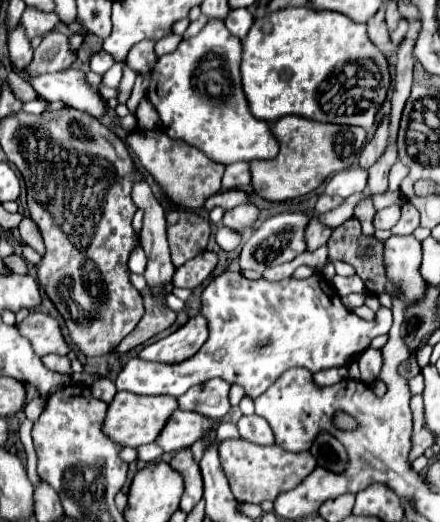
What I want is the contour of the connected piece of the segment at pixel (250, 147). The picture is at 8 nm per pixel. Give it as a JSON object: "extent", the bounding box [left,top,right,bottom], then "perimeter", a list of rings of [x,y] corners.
{"extent":[146,19,278,165],"perimeter":[[[210,19],[196,37],[184,39],[174,53],[162,55],[156,61],[146,91],[170,139],[180,139],[222,165],[274,159],[278,155],[278,143],[274,135],[270,135],[270,125],[258,123],[258,119],[246,111],[246,97],[242,95],[238,71],[240,59],[240,41],[226,29],[224,21]]]}

